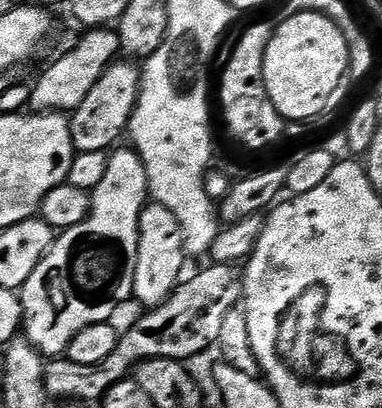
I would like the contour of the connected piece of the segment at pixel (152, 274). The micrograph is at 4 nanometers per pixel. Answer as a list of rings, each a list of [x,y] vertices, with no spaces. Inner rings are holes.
[[[156,202],[146,204],[139,218],[139,251],[136,254],[135,286],[133,287],[136,303],[139,302],[140,307],[147,310],[161,305],[180,283],[181,277],[179,276],[185,260],[187,261],[185,235],[179,226],[179,218],[175,218],[175,214],[171,214],[171,210],[167,210],[167,206]]]

